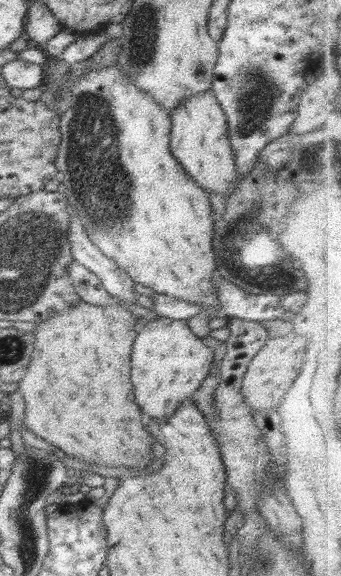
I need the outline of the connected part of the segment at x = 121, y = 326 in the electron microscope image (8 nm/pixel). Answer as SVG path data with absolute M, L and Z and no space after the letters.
M82 300L69 312L39 322L31 330L34 348L25 374L17 382L24 401L22 422L29 432L63 451L66 457L81 463L109 467L143 469L151 461L151 435L143 429L139 407L133 401L129 385L129 353L138 329L136 318L125 307L112 302L109 306L91 306Z

